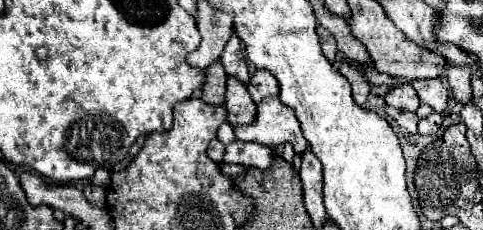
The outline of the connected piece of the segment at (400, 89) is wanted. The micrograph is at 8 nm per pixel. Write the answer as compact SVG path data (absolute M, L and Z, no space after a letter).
M403 84L403 86L397 86L397 88L391 88L385 96L385 102L393 108L399 108L399 110L407 110L407 112L415 112L419 108L419 98L415 96L415 90L411 84Z

